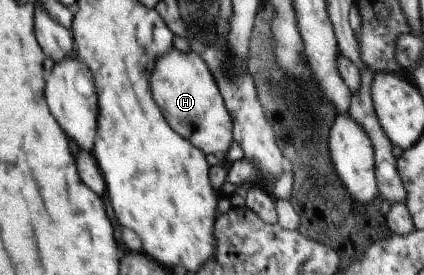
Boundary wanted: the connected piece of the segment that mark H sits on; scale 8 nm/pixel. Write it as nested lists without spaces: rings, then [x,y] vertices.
[[[172,50],[156,62],[150,86],[152,96],[156,104],[160,104],[160,110],[164,112],[164,118],[172,130],[176,130],[204,154],[214,154],[222,164],[226,163],[226,154],[233,141],[233,120],[214,75],[202,58],[192,50],[188,53]]]

